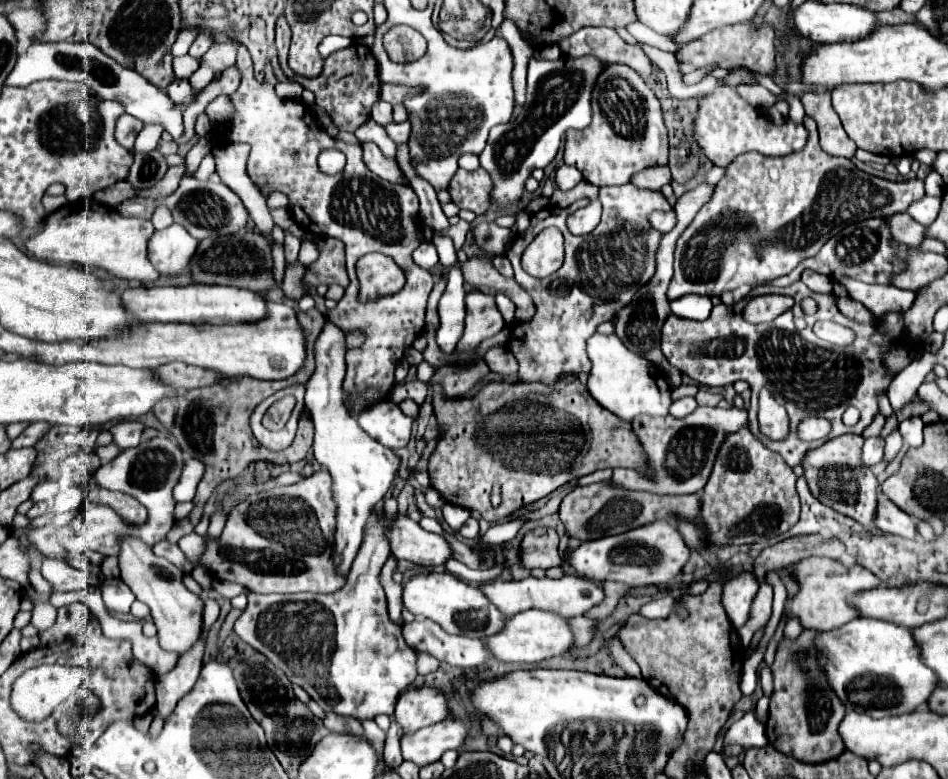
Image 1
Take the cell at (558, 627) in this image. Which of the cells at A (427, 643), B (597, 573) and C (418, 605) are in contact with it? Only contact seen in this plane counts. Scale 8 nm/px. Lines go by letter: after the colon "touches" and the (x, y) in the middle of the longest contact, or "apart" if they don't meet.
A: touches (488, 647)
B: apart
C: touches (500, 632)

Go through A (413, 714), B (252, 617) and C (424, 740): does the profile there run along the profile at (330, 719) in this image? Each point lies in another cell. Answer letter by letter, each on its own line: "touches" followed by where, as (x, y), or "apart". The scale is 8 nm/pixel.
A: apart
B: touches (344, 715)
C: apart

